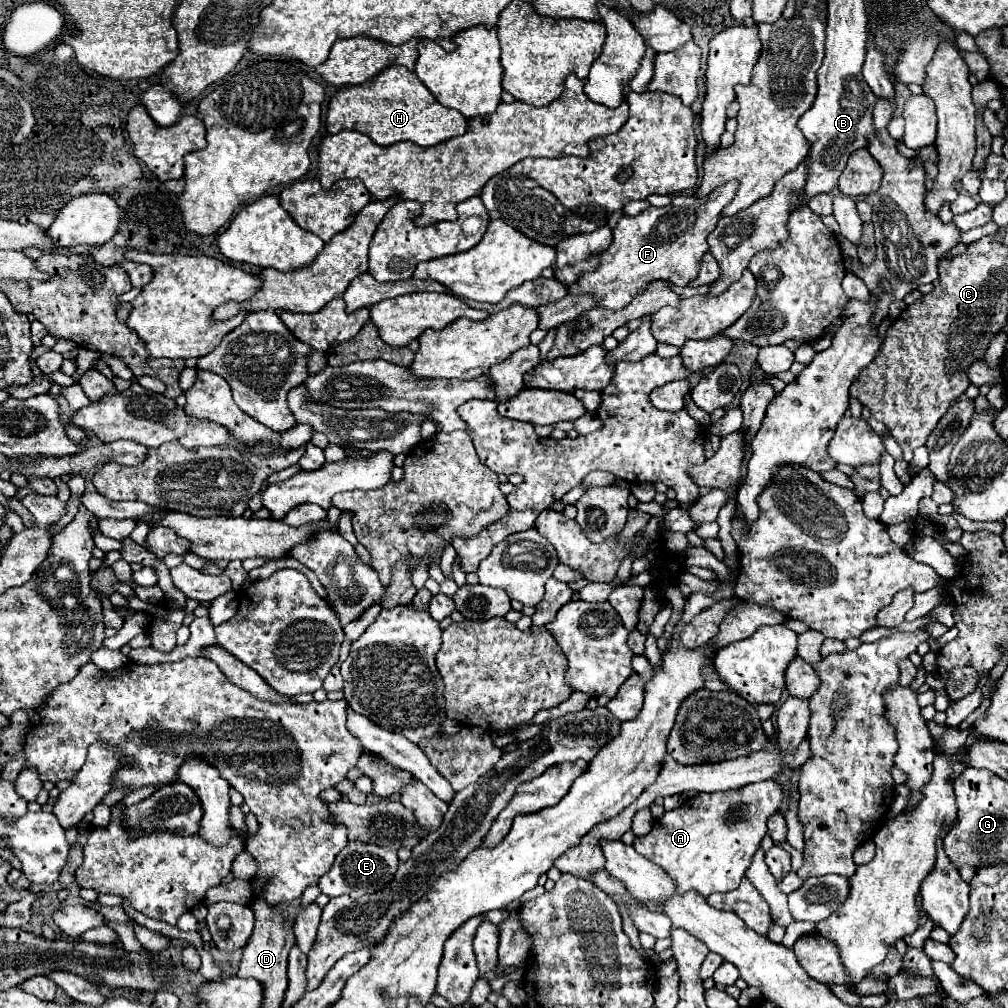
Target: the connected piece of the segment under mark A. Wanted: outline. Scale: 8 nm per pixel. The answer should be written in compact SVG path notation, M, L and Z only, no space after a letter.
M779 782L747 784L731 792L699 794L677 810L665 812L647 836L635 838L633 848L661 866L677 884L677 892L695 890L701 896L731 892L745 876L753 854L767 834L767 820L781 810L783 788Z

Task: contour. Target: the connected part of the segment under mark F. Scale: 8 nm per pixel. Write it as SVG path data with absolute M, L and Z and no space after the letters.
M727 182L727 184L719 186L719 188L715 188L709 194L707 204L699 204L699 200L693 194L677 194L669 206L649 208L649 210L637 214L637 216L623 216L617 222L615 230L613 230L611 246L607 250L603 250L601 254L597 254L599 266L593 272L581 274L577 282L567 286L567 292L573 294L573 296L593 296L595 298L595 306L599 306L603 310L619 312L631 302L631 298L635 296L637 288L643 282L667 280L667 282L671 282L675 286L687 286L689 282L695 280L695 274L699 274L701 258L709 250L707 236L709 236L711 230L715 230L721 210L733 200L735 188L737 188L737 182Z

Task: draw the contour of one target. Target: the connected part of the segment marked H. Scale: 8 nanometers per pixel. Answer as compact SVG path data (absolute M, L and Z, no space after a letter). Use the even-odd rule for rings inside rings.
M387 66L373 80L369 80L365 84L339 88L337 94L329 102L329 110L327 110L327 118L325 118L325 128L329 134L337 134L343 128L349 128L349 130L367 134L379 146L391 146L401 140L411 140L419 146L435 146L453 136L465 134L465 126L467 126L467 120L457 110L449 110L449 108L441 106L435 100L435 96L419 82L415 72L409 72L405 66Z

